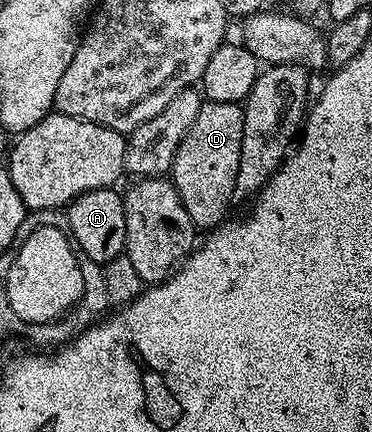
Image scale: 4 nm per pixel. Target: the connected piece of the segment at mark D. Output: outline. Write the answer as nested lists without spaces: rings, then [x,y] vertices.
[[[204,102],[181,145],[177,145],[169,178],[181,197],[181,205],[185,205],[185,213],[189,213],[196,228],[218,227],[228,218],[227,210],[233,207],[234,182],[241,158],[242,121],[240,104]]]

